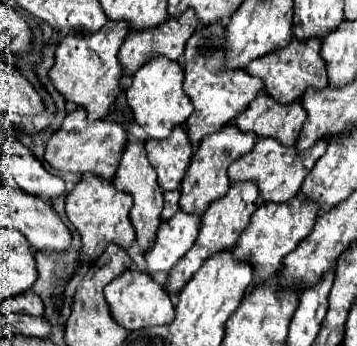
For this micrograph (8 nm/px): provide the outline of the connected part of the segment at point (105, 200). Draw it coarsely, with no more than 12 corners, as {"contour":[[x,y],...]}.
{"contour":[[85,176],[65,198],[79,266],[109,244],[129,250],[133,198]]}

